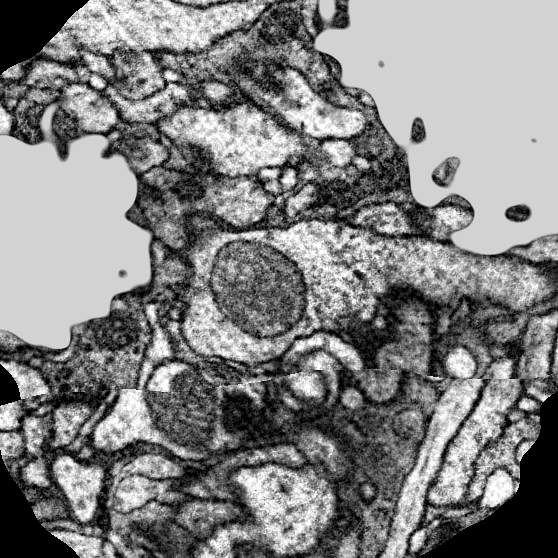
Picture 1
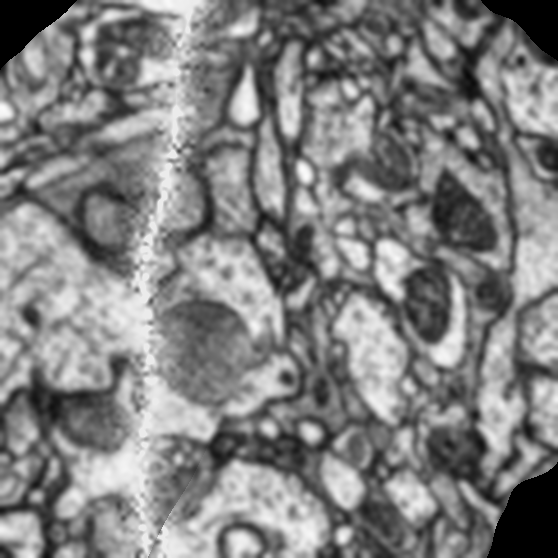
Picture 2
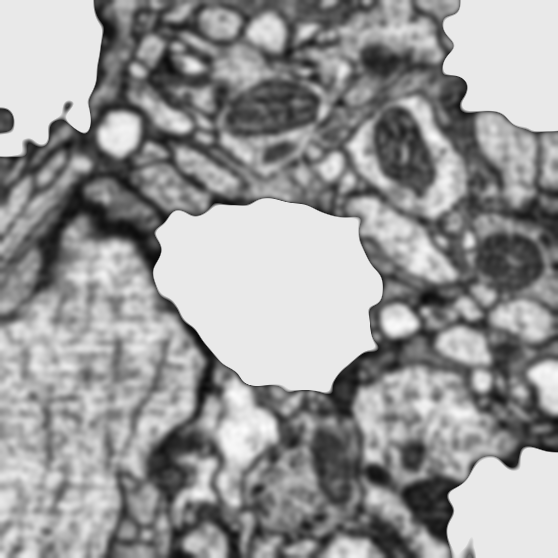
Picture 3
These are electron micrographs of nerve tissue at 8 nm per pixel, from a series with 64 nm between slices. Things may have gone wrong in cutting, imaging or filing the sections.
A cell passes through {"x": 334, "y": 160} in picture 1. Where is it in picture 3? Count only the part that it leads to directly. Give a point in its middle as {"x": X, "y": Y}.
{"x": 333, "y": 165}

